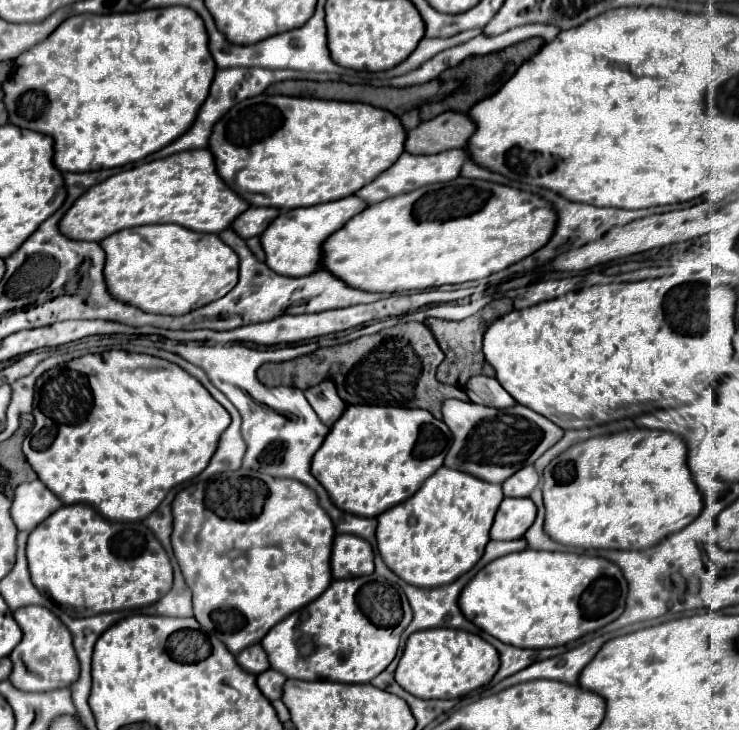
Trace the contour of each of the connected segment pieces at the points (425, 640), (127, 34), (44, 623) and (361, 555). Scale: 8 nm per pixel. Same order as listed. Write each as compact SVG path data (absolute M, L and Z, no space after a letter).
M424 629L406 641L396 683L420 699L456 699L486 685L500 667L498 651L480 635L462 629Z
M160 7L160 9L144 9L134 13L110 13L110 15L94 15L82 13L68 17L48 39L34 45L30 51L24 51L20 57L14 59L14 73L12 79L4 83L4 105L8 109L8 119L12 125L32 129L38 133L46 133L54 139L54 165L62 171L98 171L98 169L112 169L122 167L126 163L134 163L144 159L146 155L166 147L168 143L176 141L180 135L190 129L194 123L194 115L198 115L198 107L202 107L202 99L206 99L210 91L210 83L214 81L216 63L208 49L208 35L204 23L198 13L190 11L188 7Z
M26 605L14 611L14 619L20 625L24 637L10 653L14 671L10 681L22 691L50 691L58 687L68 687L80 675L80 663L72 647L72 635L64 623L42 605Z
M336 535L330 567L334 579L372 575L374 573L372 545L356 535Z

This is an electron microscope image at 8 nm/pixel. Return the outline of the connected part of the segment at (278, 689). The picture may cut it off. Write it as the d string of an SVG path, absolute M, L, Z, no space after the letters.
M268 669L264 673L258 675L256 679L260 691L264 693L264 697L268 701L276 701L282 697L284 693L284 683L286 683L286 675L282 675L280 671L274 671L274 669Z

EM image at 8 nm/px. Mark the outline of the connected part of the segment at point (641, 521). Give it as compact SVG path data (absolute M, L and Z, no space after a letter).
M628 429L590 437L556 455L542 471L542 497L546 507L544 531L558 543L582 549L646 549L690 525L704 507L702 493L686 463L686 443L656 429Z

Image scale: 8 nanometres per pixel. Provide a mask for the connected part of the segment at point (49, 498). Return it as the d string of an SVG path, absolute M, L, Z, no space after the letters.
M36 479L18 485L12 501L12 519L18 531L32 531L60 507L62 501L42 481Z

